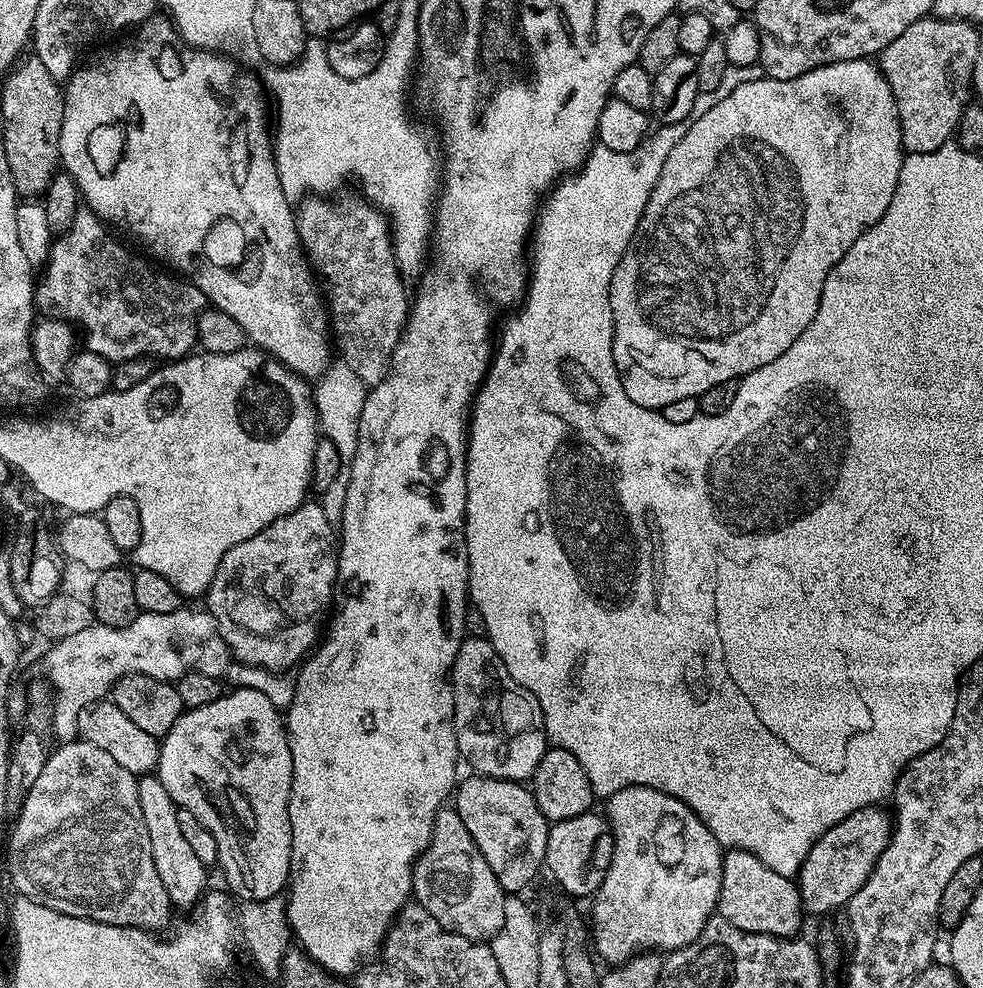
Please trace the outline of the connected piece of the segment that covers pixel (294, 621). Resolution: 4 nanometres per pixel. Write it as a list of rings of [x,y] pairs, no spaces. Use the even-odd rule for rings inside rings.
[[[305,502],[290,514],[286,514],[282,518],[278,518],[274,522],[270,522],[270,526],[266,526],[266,530],[262,530],[258,534],[254,534],[254,538],[246,538],[246,542],[238,542],[238,546],[234,546],[222,558],[222,562],[218,566],[218,570],[212,579],[212,585],[208,587],[206,593],[206,610],[214,618],[214,622],[218,626],[218,630],[222,634],[222,638],[226,642],[229,653],[239,663],[247,664],[250,667],[262,667],[266,671],[287,673],[289,670],[295,669],[317,647],[318,636],[316,640],[316,631],[325,623],[324,611],[329,608],[334,600],[334,589],[336,588],[336,557],[338,555],[338,536],[334,531],[333,524],[326,518],[326,514],[322,510],[322,506],[318,502]]]

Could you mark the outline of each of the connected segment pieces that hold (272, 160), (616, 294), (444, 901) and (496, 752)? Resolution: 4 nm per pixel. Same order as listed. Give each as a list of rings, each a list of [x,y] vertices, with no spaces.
[[[153,14],[151,18],[144,21],[143,24],[135,29],[134,35],[136,35],[136,37],[134,37],[129,44],[124,44],[121,48],[116,48],[113,52],[106,53],[101,60],[96,60],[93,64],[86,65],[85,68],[84,65],[77,67],[76,71],[68,77],[66,83],[63,85],[64,113],[62,114],[62,134],[60,135],[60,164],[62,165],[63,171],[71,174],[74,178],[74,182],[78,186],[83,203],[87,205],[91,211],[95,212],[105,224],[111,226],[113,229],[119,230],[119,228],[121,228],[122,231],[129,232],[132,236],[137,236],[158,259],[165,260],[165,262],[169,264],[167,267],[171,269],[173,273],[191,280],[194,286],[198,286],[198,290],[202,290],[205,301],[207,301],[211,307],[222,310],[226,314],[230,314],[230,318],[234,318],[234,322],[238,322],[238,326],[242,326],[245,337],[247,337],[255,347],[261,348],[263,352],[267,352],[269,356],[273,356],[276,360],[281,360],[291,372],[297,372],[298,375],[303,376],[305,380],[309,382],[315,381],[327,371],[330,365],[330,358],[328,358],[328,344],[330,348],[330,317],[326,307],[325,297],[318,287],[317,277],[314,275],[313,269],[309,265],[308,257],[304,255],[300,247],[300,235],[296,229],[296,214],[293,205],[286,198],[286,194],[282,194],[282,182],[278,182],[274,140],[270,135],[270,116],[268,120],[268,112],[264,109],[263,102],[260,101],[260,88],[262,92],[261,81],[259,84],[258,81],[248,77],[246,73],[240,72],[239,66],[232,61],[232,58],[221,54],[219,51],[192,47],[192,45],[188,44],[180,37],[179,32],[176,31],[176,25],[172,23],[167,15]]]
[[[871,59],[843,60],[810,70],[798,78],[745,82],[721,95],[706,114],[695,117],[688,124],[682,142],[670,150],[662,174],[646,202],[646,210],[638,222],[636,232],[622,254],[610,282],[610,310],[614,314],[614,362],[620,371],[622,386],[630,402],[653,410],[662,410],[678,398],[700,397],[704,391],[722,383],[739,381],[746,374],[774,362],[814,322],[822,286],[830,270],[843,258],[846,250],[890,206],[906,152],[900,129],[900,111],[894,94]]]
[[[443,808],[436,816],[431,842],[413,864],[412,893],[447,932],[488,942],[502,928],[507,895],[455,809]]]
[[[483,635],[464,639],[452,663],[450,679],[459,759],[482,776],[531,781],[542,754],[550,747],[538,698],[510,678],[498,650]]]

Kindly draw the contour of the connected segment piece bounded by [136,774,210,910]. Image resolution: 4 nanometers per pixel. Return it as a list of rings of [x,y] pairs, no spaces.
[[[155,774],[142,776],[137,779],[136,785],[138,803],[142,805],[142,819],[145,820],[146,831],[150,834],[150,855],[154,857],[158,878],[162,878],[162,886],[166,886],[166,894],[177,909],[191,909],[200,902],[206,891],[209,869],[198,860],[193,847],[186,842],[179,822],[180,812],[170,794],[166,794],[166,786],[162,786],[160,777]]]

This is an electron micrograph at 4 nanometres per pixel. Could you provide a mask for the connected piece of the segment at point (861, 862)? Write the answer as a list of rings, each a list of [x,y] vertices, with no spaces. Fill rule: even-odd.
[[[869,806],[862,810],[854,810],[842,822],[830,826],[826,834],[810,846],[810,854],[802,862],[798,873],[800,901],[804,903],[805,913],[824,916],[835,908],[843,909],[862,890],[866,878],[874,870],[882,850],[892,841],[894,820],[883,812],[883,807]]]

